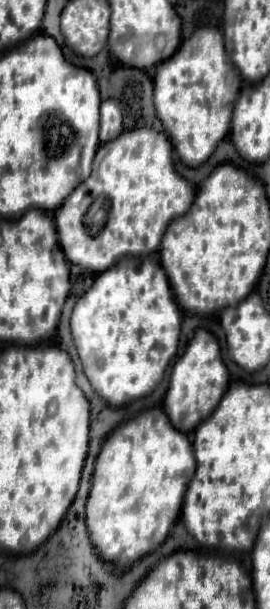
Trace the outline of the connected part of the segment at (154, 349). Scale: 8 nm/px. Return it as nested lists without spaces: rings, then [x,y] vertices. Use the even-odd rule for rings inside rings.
[[[125,257],[113,269],[97,275],[91,289],[77,301],[71,315],[71,333],[83,371],[93,391],[109,407],[123,407],[129,401],[145,397],[161,383],[163,373],[177,353],[181,329],[181,309],[173,301],[165,271],[153,257]]]

